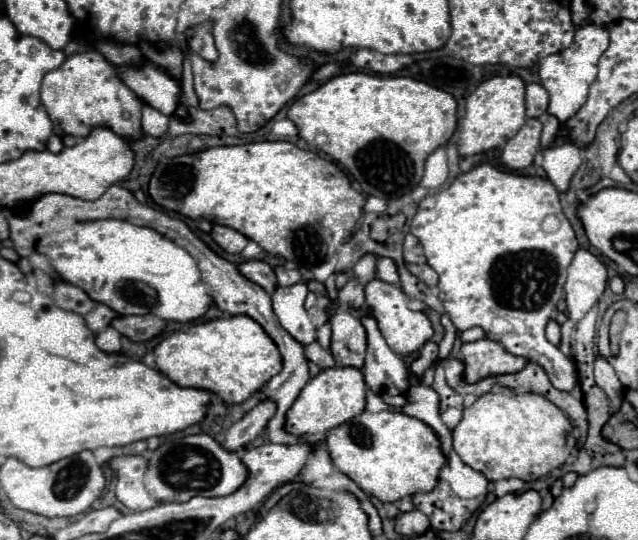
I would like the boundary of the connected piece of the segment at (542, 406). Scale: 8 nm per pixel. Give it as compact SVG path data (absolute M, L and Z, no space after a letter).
M513 390L489 392L477 398L477 402L463 410L463 418L453 430L453 448L459 458L473 470L485 474L491 482L501 478L521 478L525 482L539 480L565 464L569 456L569 436L573 432L571 420L549 400L537 394L517 394Z

